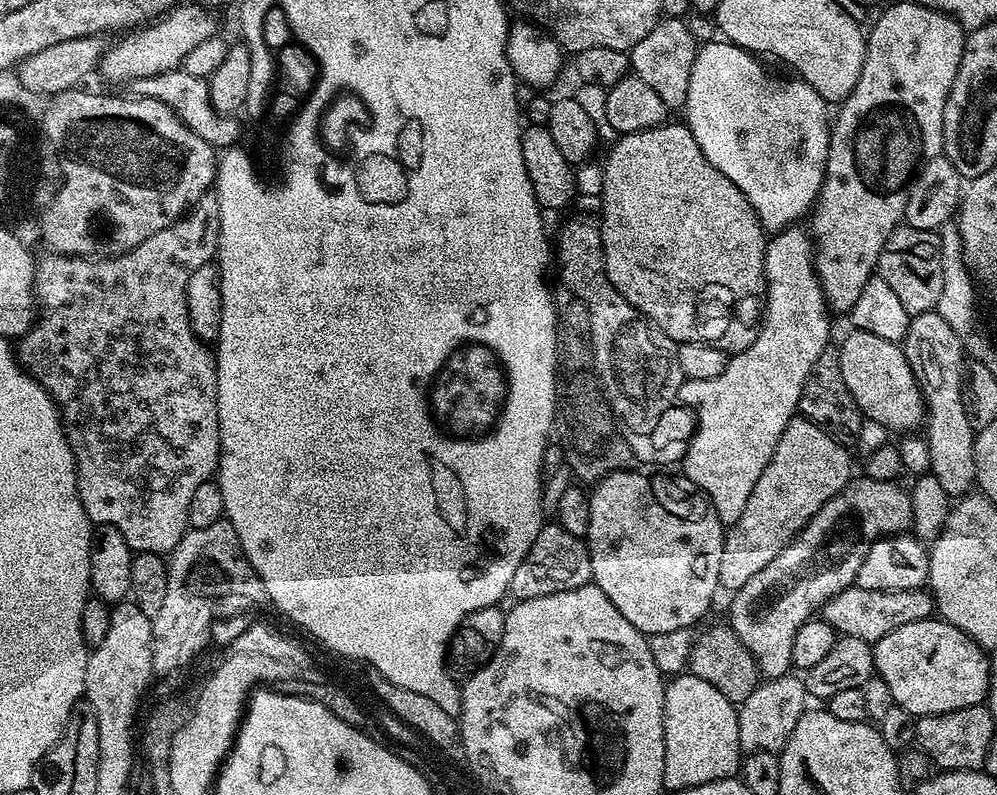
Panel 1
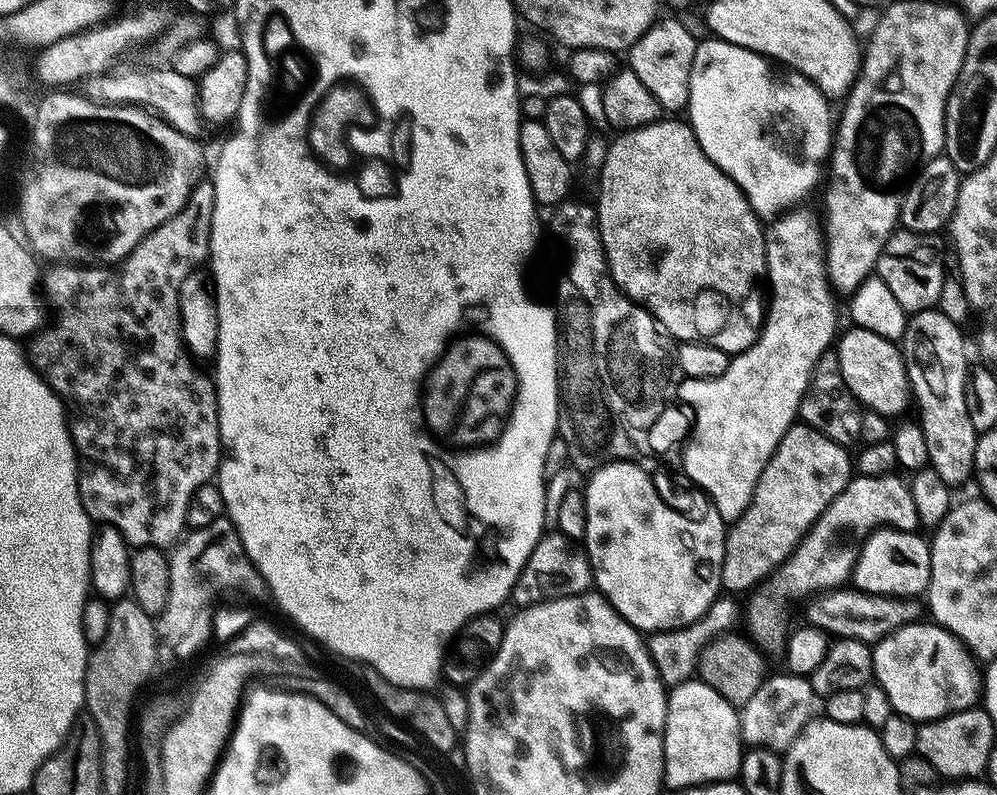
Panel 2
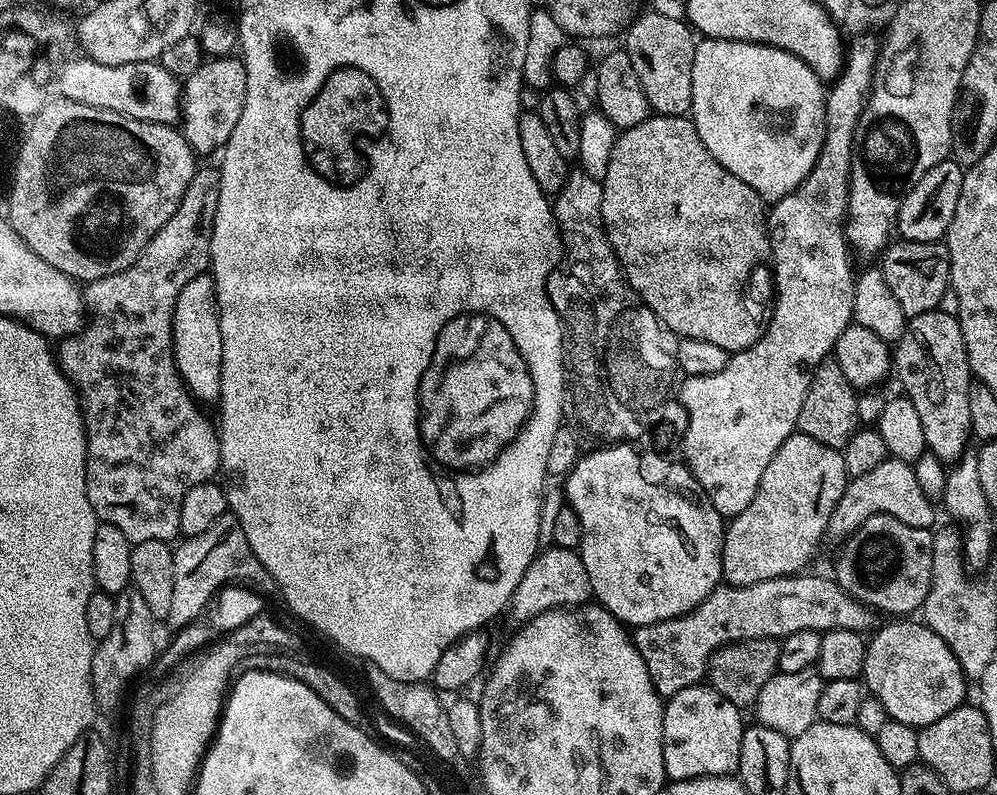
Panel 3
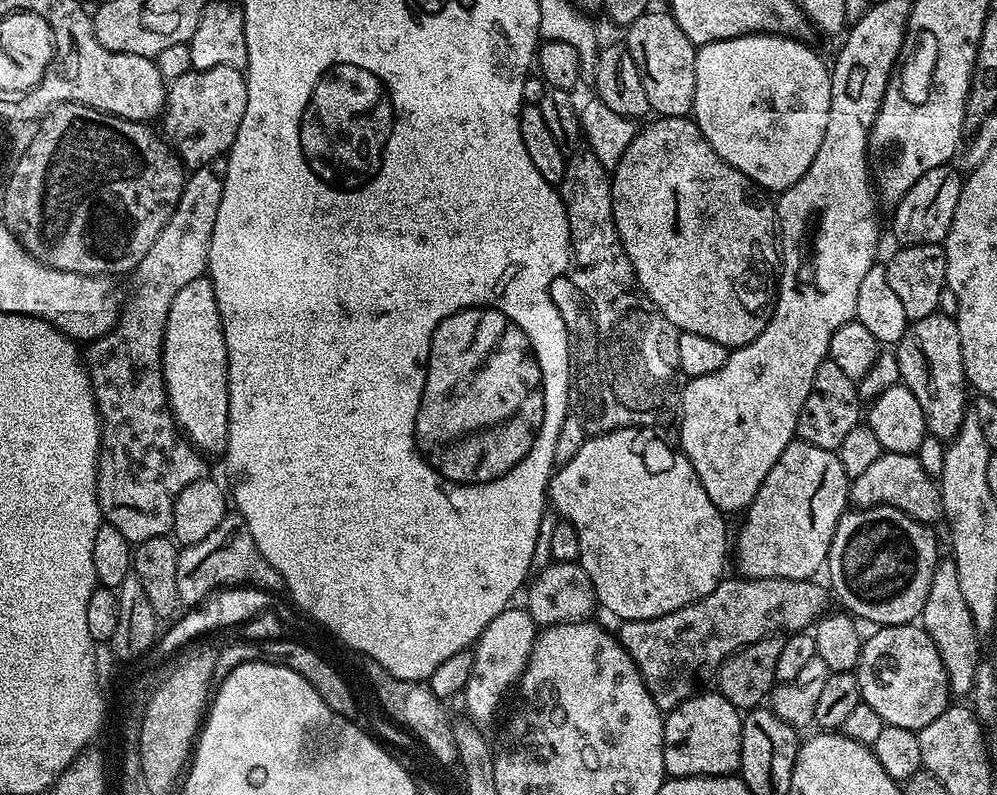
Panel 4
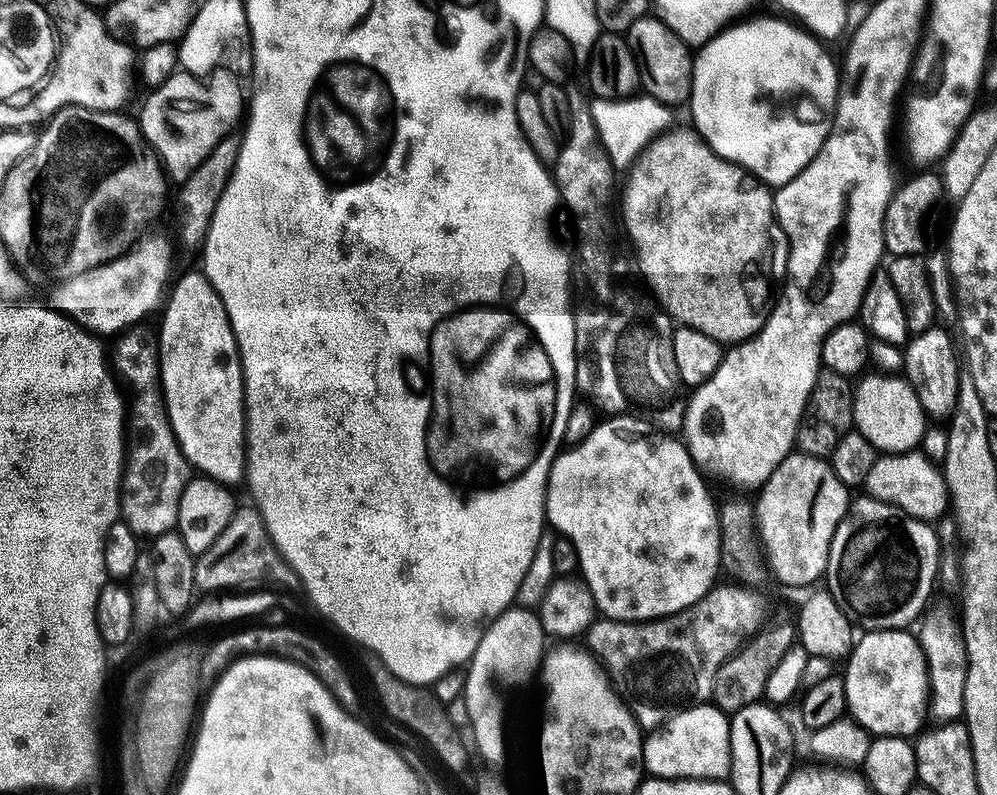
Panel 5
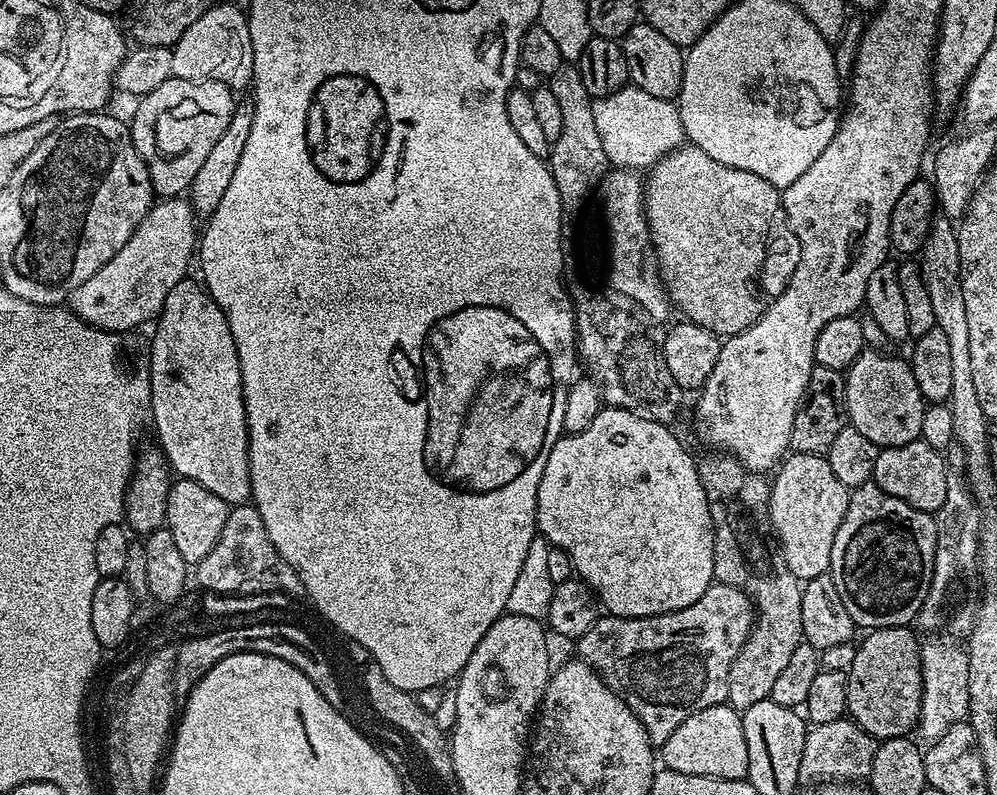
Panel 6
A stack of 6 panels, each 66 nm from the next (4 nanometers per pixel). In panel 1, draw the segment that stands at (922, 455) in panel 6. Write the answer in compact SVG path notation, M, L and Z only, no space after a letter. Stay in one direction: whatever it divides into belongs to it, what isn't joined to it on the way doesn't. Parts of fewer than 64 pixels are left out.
M853 478L830 502L818 510L806 522L804 529L785 546L770 562L746 582L746 586L735 589L732 605L728 608L727 623L750 650L750 654L760 667L760 675L764 678L789 675L792 668L792 651L794 650L794 634L798 634L798 626L813 619L823 609L830 598L842 590L856 584L856 575L875 540L886 536L904 534L912 527L912 498L907 491L899 488L899 483L887 480L878 482L867 478Z

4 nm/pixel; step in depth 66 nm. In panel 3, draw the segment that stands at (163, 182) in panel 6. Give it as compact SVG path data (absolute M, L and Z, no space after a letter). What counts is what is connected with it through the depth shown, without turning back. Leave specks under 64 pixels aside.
M235 55L205 59L203 64L182 81L180 119L178 127L193 152L219 153L228 143L238 118L242 118L242 106L246 102L246 66Z

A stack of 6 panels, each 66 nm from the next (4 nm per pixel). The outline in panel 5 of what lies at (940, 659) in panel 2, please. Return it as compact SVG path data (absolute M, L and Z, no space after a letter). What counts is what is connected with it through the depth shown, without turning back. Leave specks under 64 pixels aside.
M877 628L865 633L861 640L859 637L853 643L852 650L846 657L848 669L843 669L842 672L848 698L848 712L853 719L866 726L873 737L915 737L925 727L924 715L927 717L930 712L928 662L919 639L913 633L911 636L911 631L902 628Z

